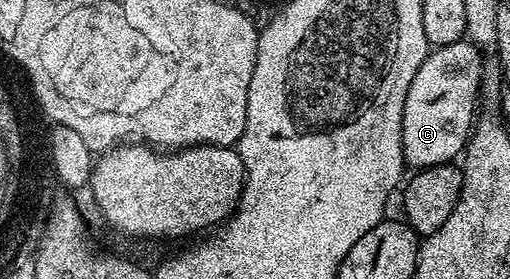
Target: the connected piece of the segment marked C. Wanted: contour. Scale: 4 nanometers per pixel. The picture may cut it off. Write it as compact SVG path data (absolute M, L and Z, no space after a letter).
M461 41L458 43L451 43L450 45L446 45L445 47L437 47L435 49L429 50L428 56L426 57L426 61L422 61L422 65L418 69L418 73L414 73L414 81L410 81L410 89L406 93L406 105L402 109L402 149L404 150L404 162L407 164L409 168L412 169L419 169L422 167L433 167L434 165L442 165L443 163L452 163L453 160L463 152L464 148L468 145L468 137L472 133L472 129L474 126L474 120L477 118L478 115L478 106L476 107L476 99L478 103L478 96L480 95L480 78L482 77L482 73L484 72L484 61L485 56L482 54L481 48L477 47L475 43L471 41Z

